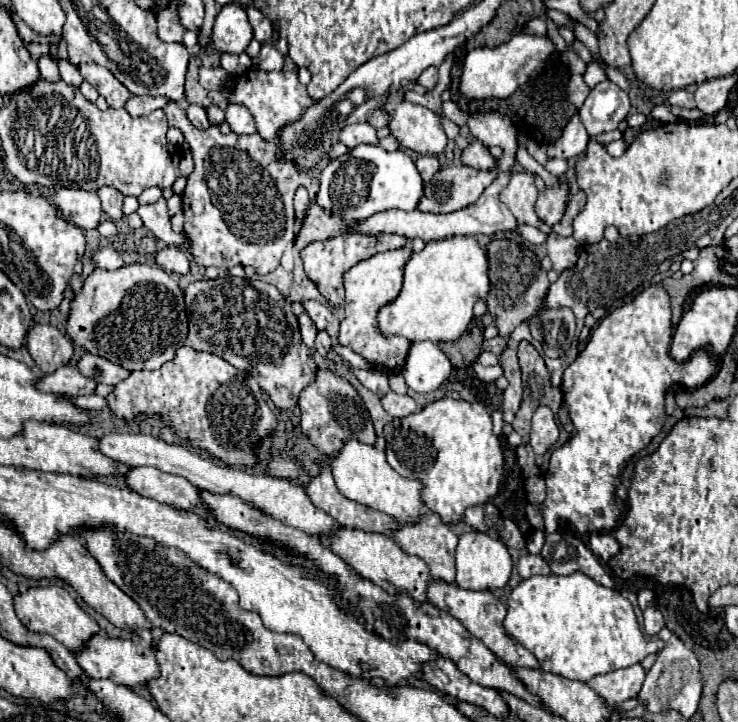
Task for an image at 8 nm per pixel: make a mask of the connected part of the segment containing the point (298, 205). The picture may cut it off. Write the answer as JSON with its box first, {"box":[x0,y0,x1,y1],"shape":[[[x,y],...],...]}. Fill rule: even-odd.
{"box":[294,186,310,214],"shape":[[[300,186],[300,188],[296,190],[296,196],[294,196],[294,210],[296,210],[296,214],[304,214],[306,208],[308,208],[308,204],[310,204],[308,192],[306,192],[306,188]]]}

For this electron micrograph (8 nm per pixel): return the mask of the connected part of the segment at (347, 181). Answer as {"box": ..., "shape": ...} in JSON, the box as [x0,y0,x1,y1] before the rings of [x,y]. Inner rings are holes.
{"box":[318,144,424,220],"shape":[[[360,144],[348,154],[332,160],[320,176],[318,204],[342,220],[362,220],[388,208],[414,210],[424,196],[424,180],[414,160],[404,150],[386,152],[382,146]]]}

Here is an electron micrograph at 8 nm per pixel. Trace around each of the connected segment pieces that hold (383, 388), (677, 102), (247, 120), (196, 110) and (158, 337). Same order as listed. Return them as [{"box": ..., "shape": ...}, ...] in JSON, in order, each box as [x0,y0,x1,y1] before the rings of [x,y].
[{"box":[354,372,390,394],"shape":[[[354,372],[356,374],[356,378],[366,386],[366,388],[370,388],[372,392],[382,392],[382,394],[386,394],[388,390],[390,390],[390,386],[388,386],[388,378],[384,376],[384,374],[378,374],[378,372]]]},{"box":[668,90,696,110],"shape":[[[674,90],[674,92],[670,92],[668,102],[670,102],[672,106],[680,106],[680,108],[688,108],[688,110],[696,108],[694,94],[692,94],[690,90]]]},{"box":[226,104,256,134],"shape":[[[228,104],[226,122],[230,124],[232,132],[236,132],[236,134],[254,134],[256,132],[254,118],[248,112],[248,108],[244,108],[242,104]]]},{"box":[186,104,212,128],"shape":[[[190,104],[190,106],[186,108],[186,114],[188,114],[190,122],[192,122],[196,128],[210,128],[210,126],[212,126],[212,122],[208,120],[206,110],[204,110],[202,106],[198,106],[198,104]]]},{"box":[66,264,188,370],"shape":[[[126,264],[114,272],[94,270],[82,284],[80,292],[70,302],[66,320],[68,338],[90,354],[102,356],[126,370],[156,370],[174,358],[174,352],[184,346],[188,336],[188,318],[184,310],[184,294],[178,282],[160,266]]]}]

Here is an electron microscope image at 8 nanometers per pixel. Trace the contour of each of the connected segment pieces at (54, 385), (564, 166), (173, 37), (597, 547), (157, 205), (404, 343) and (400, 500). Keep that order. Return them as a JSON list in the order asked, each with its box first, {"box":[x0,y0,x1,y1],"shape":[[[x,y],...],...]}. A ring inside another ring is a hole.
[{"box":[36,366,96,396],"shape":[[[64,366],[58,368],[52,374],[44,374],[36,388],[40,392],[52,392],[52,394],[70,394],[70,396],[82,396],[82,394],[94,394],[96,382],[82,376],[76,366]]]},{"box":[544,158,570,176],"shape":[[[550,158],[544,168],[551,174],[560,176],[567,172],[570,164],[566,159]]]},{"box":[158,8,184,42],"shape":[[[172,8],[158,12],[158,36],[164,42],[182,42],[182,34],[184,26],[176,20],[176,12],[172,12]]]},{"box":[590,532,620,562],"shape":[[[592,532],[590,534],[590,550],[602,558],[604,562],[608,562],[614,554],[620,552],[620,544],[610,536],[610,534],[602,534],[602,532]]]},{"box":[138,197,190,252],"shape":[[[163,197],[153,204],[140,206],[140,208],[138,208],[138,214],[140,214],[144,226],[146,226],[157,239],[160,239],[166,244],[170,244],[170,246],[172,246],[172,244],[174,244],[174,246],[180,246],[180,248],[184,248],[184,250],[190,252],[190,248],[188,248],[188,238],[186,238],[184,234],[172,232],[172,228],[170,228],[167,201]]]},{"box":[340,246,412,372],"shape":[[[404,246],[398,250],[388,250],[388,252],[378,252],[370,256],[368,260],[358,262],[344,274],[344,288],[346,288],[346,302],[344,302],[344,320],[340,322],[340,344],[352,348],[366,360],[390,368],[390,372],[400,372],[404,368],[404,360],[410,348],[410,342],[406,338],[394,336],[394,338],[384,338],[376,332],[376,312],[392,302],[400,288],[402,288],[402,272],[404,264],[412,256],[412,248]]]},{"box":[330,440,426,522],"shape":[[[344,440],[342,448],[334,456],[330,456],[330,468],[340,494],[344,494],[354,502],[380,510],[398,522],[414,522],[418,520],[420,514],[426,512],[426,506],[420,500],[422,484],[418,480],[402,478],[386,462],[386,454],[376,446],[364,444],[360,440]]]}]

